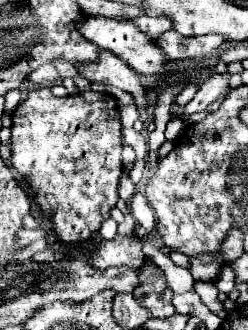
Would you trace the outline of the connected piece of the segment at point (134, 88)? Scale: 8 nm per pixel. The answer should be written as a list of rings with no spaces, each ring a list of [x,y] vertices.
[[[103,51],[101,53],[101,65],[81,65],[77,69],[95,83],[119,87],[119,89],[131,93],[133,95],[133,105],[137,105],[137,109],[141,113],[141,121],[145,125],[149,123],[149,113],[147,113],[149,103],[147,103],[145,87],[141,85],[139,75],[133,73],[133,69],[129,69],[121,59],[117,59],[109,51]]]

